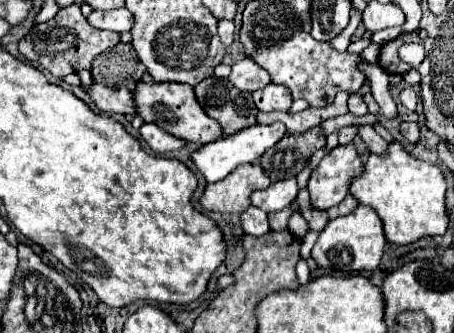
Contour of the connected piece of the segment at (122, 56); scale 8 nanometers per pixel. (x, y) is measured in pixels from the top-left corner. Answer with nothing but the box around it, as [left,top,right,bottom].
[92,45,144,87]

